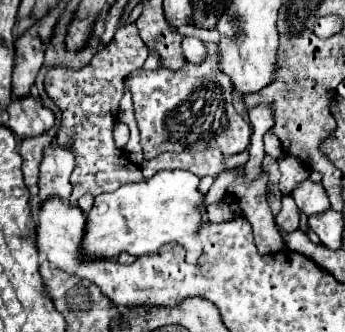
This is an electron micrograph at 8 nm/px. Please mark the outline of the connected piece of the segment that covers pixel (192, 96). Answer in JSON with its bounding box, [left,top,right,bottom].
[125,42,251,160]

